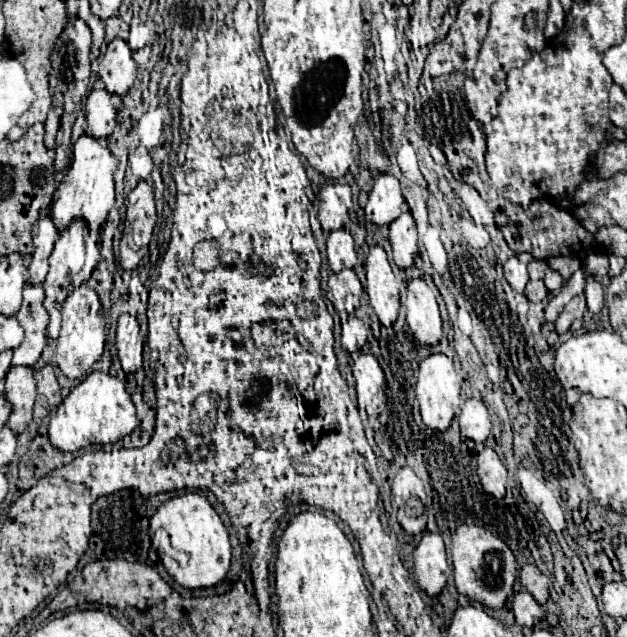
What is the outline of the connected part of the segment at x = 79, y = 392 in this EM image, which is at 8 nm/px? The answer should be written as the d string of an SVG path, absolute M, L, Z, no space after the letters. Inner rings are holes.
M91 372L59 404L55 416L49 422L48 438L55 448L63 452L75 452L89 444L115 444L123 436L131 434L135 426L135 406L125 390L125 384L109 374Z

